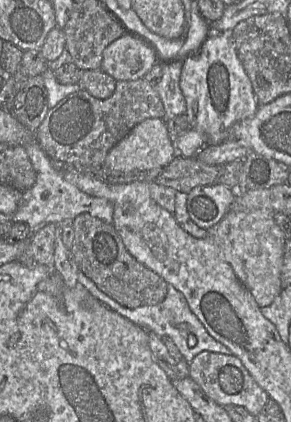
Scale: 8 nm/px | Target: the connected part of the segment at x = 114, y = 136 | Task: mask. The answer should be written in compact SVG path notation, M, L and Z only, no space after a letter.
M145 79L116 81L115 91L106 99L98 99L85 89L74 92L49 108L35 131L35 139L57 164L74 168L98 168L104 165L108 152L138 123L165 114L161 98Z

